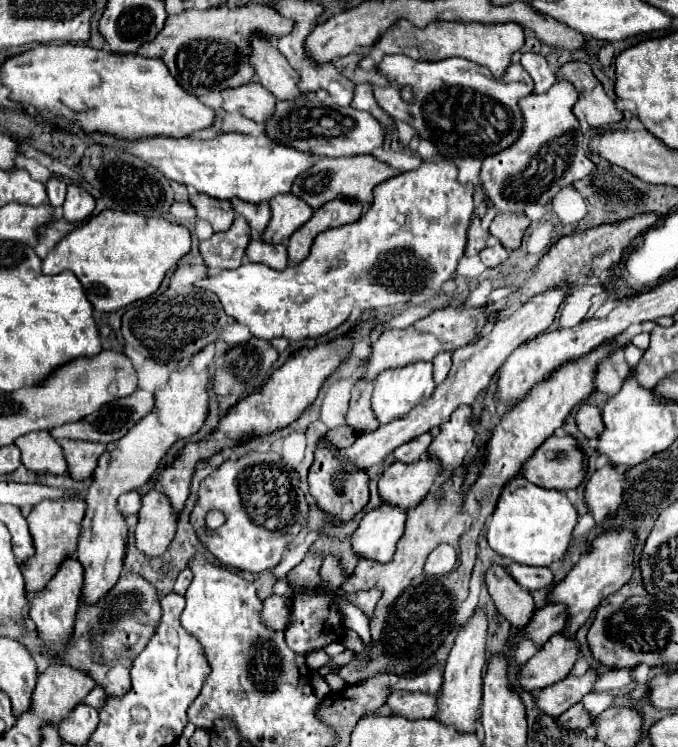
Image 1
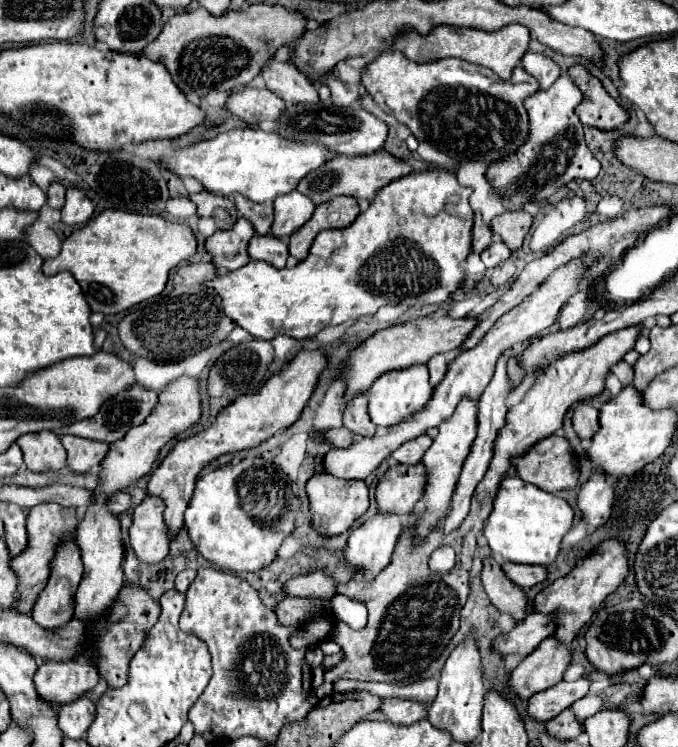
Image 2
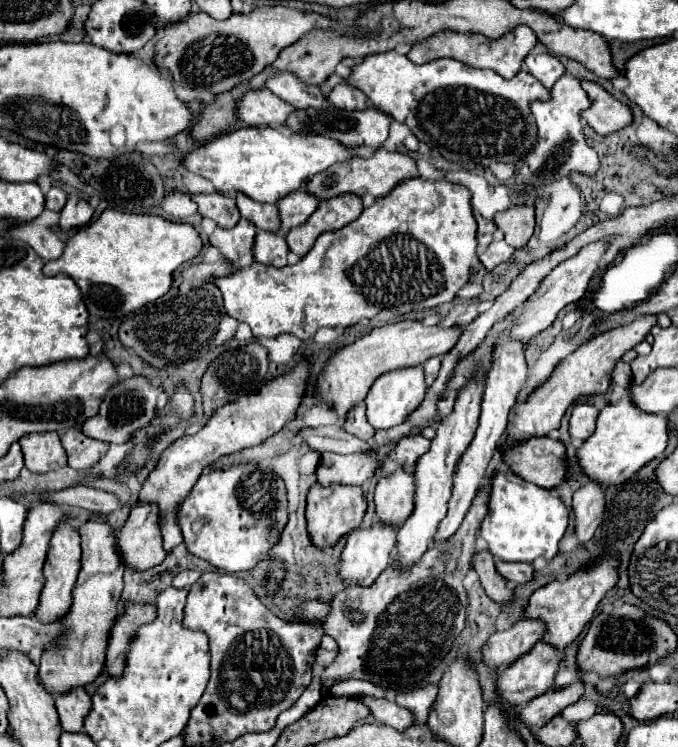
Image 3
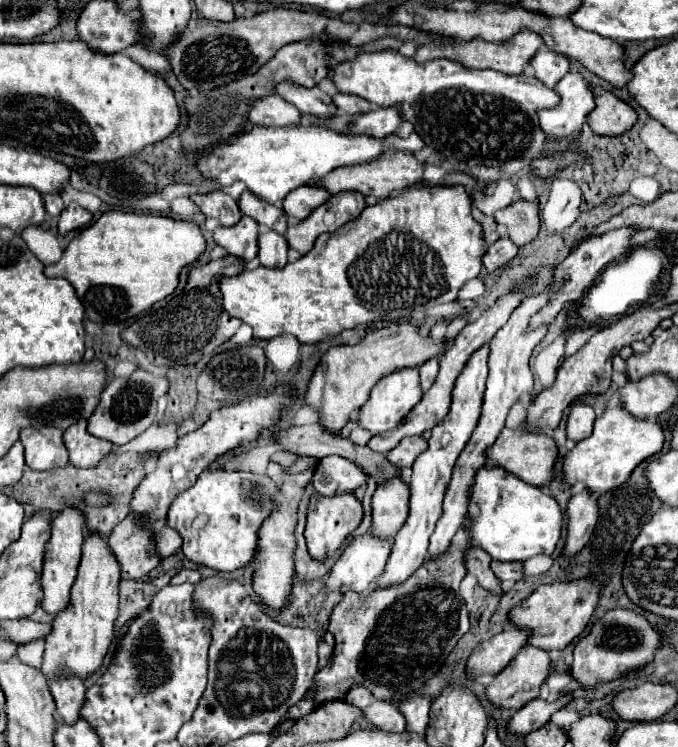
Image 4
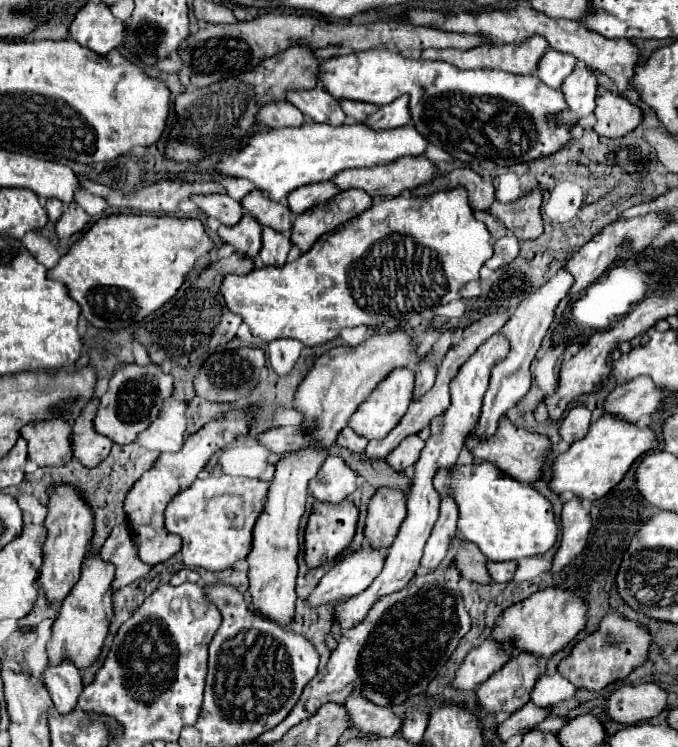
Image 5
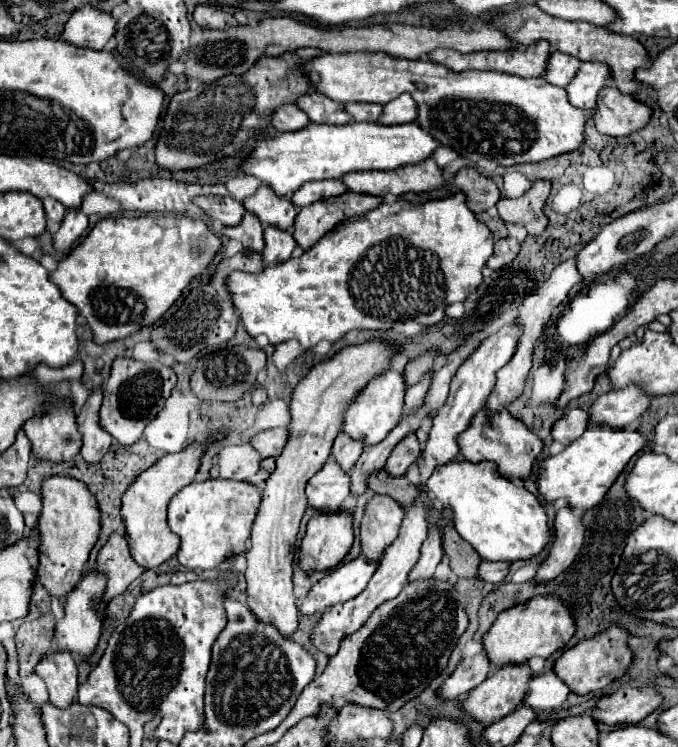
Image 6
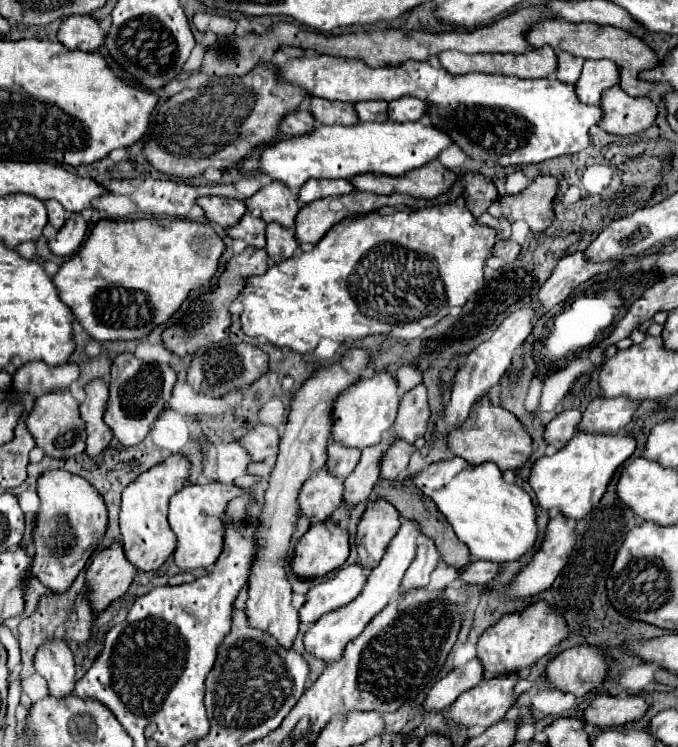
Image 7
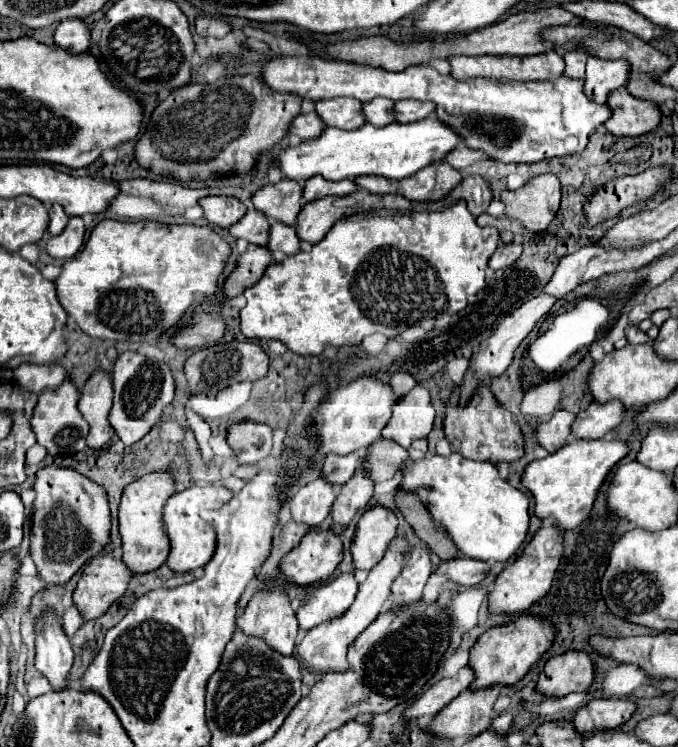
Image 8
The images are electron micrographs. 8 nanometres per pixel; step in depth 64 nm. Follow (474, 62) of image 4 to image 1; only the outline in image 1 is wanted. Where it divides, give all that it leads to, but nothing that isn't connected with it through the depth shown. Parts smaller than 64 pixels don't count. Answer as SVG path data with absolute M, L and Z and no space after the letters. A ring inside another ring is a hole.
M396 20L386 34L378 40L376 48L384 54L406 54L416 60L440 60L450 56L468 58L480 66L486 66L496 78L504 74L510 66L512 54L518 52L524 44L522 26L508 22L508 24L478 24L478 22L430 22L424 30L412 26L408 20ZM398 38L402 40L398 44Z

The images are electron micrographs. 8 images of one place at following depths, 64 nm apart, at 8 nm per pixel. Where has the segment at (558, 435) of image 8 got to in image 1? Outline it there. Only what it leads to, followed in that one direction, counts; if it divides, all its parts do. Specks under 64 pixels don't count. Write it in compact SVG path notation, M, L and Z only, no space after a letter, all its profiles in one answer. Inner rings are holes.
M582 404L578 414L576 414L576 424L578 430L586 438L598 438L604 432L604 422L602 422L602 412L598 406L592 404Z

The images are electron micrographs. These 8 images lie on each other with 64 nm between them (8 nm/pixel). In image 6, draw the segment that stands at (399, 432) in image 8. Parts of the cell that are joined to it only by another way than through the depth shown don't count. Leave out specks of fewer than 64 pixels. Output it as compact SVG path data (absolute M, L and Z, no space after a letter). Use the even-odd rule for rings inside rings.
M426 372L424 378L418 384L414 384L414 386L408 388L408 392L406 392L406 404L404 404L404 414L412 412L412 408L416 408L416 406L420 406L424 402L424 396L426 396L426 392L430 388L430 382L432 382L432 374Z

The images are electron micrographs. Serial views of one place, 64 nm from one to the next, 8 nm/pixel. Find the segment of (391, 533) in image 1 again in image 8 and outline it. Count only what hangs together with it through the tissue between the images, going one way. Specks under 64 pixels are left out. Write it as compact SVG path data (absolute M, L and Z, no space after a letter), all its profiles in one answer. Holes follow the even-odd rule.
M344 572L332 582L324 582L320 586L310 586L302 606L296 612L302 630L310 630L324 620L332 620L344 614L354 602L358 592L358 582L354 572Z

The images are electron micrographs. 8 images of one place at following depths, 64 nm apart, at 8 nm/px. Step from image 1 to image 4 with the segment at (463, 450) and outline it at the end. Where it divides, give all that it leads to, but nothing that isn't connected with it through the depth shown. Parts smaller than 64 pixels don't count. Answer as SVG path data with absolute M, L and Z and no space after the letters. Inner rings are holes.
M484 346L484 348L476 350L476 354L470 356L468 364L464 366L462 374L456 380L450 412L432 430L432 438L428 440L428 444L430 444L428 450L424 454L420 454L414 462L414 474L410 480L410 516L404 522L404 526L398 530L398 534L394 536L394 548L390 552L386 570L376 580L378 588L404 582L408 576L412 576L412 572L416 572L416 568L420 568L420 564L428 556L428 540L434 532L438 518L442 516L442 500L444 500L444 494L446 494L446 488L448 488L448 482L452 476L454 462L460 456L460 452L464 450L464 446L468 444L468 440L478 424L478 418L480 418L484 384L486 384L486 376L488 376L488 352L490 352L488 346Z

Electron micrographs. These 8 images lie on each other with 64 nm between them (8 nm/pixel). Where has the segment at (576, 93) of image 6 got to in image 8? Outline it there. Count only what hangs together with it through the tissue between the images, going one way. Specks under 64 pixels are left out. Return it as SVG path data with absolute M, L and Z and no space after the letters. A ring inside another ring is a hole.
M588 58L584 76L584 94L598 104L606 102L608 92L624 86L628 80L628 64L624 60Z

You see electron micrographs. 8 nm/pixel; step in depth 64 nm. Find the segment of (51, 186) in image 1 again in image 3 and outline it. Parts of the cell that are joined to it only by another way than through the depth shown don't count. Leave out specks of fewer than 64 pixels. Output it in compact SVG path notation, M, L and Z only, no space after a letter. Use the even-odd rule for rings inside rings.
M52 186L50 192L46 194L46 208L60 212L64 208L64 204L66 204L66 192L60 186Z

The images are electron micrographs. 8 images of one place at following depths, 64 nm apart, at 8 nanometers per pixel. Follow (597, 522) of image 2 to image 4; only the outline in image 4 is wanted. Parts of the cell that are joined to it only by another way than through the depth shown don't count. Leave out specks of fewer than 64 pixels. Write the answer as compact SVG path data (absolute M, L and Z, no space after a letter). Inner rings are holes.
M580 490L568 502L568 538L566 538L566 556L580 552L590 536L594 534L598 522L598 496Z

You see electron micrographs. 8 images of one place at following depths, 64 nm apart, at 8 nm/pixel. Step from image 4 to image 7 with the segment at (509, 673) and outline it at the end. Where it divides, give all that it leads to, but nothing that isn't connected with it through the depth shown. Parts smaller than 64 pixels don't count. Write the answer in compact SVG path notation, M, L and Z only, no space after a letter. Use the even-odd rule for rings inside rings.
M520 672L500 674L490 680L482 680L478 686L464 692L450 708L448 718L464 724L488 728L502 720L506 712L516 704L518 694L514 692Z

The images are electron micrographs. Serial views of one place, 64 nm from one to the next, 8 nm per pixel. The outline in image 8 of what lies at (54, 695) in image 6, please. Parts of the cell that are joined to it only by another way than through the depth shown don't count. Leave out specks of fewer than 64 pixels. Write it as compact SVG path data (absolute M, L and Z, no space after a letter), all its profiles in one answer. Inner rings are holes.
M48 612L38 620L36 668L52 684L52 690L68 688L68 674L74 664L74 652L68 636L62 632L58 618Z

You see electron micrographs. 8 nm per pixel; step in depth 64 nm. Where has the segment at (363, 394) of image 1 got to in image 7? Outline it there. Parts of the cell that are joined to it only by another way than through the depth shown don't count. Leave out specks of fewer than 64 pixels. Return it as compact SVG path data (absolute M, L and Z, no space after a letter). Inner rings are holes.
M332 442L328 444L328 468L332 468L332 472L336 472L340 478L346 478L352 468L356 468L360 460L360 450L358 448L348 448L340 442Z

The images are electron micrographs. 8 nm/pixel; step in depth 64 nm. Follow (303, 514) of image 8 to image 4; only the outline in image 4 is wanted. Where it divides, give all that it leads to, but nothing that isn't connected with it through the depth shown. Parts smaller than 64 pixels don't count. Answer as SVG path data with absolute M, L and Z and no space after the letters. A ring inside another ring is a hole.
M326 456L318 462L312 484L318 494L334 496L338 492L356 490L366 482L368 474L354 462L342 458L342 456Z

